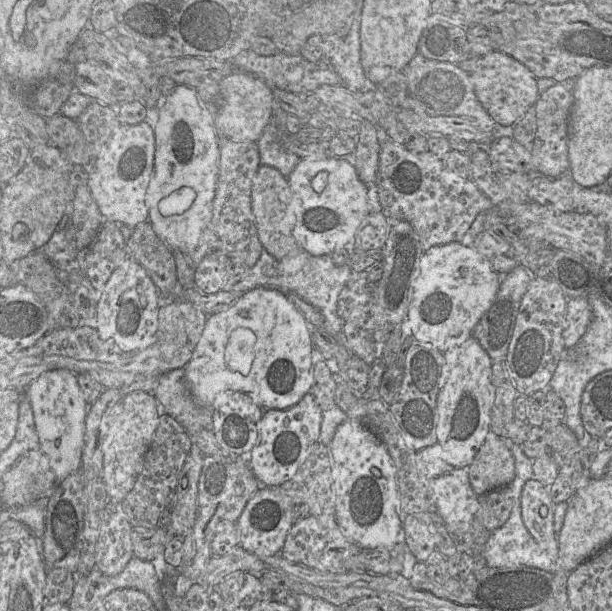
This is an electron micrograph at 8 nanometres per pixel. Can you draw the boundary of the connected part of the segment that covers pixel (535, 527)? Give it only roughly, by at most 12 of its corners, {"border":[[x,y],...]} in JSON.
{"border":[[534,478],[520,497],[522,521],[552,561],[559,557],[549,488]]}

